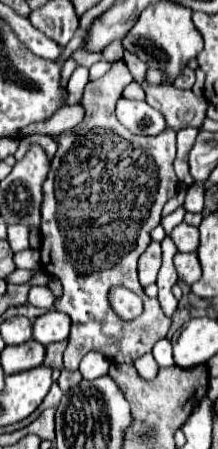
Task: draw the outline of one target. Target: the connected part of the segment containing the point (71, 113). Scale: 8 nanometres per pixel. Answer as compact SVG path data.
M81 104L63 106L63 108L59 108L49 120L31 126L29 132L27 132L27 136L33 134L33 132L35 132L35 134L55 136L55 134L61 134L61 132L65 132L65 130L75 128L75 124L79 124L81 120L83 120L83 106L81 106Z

